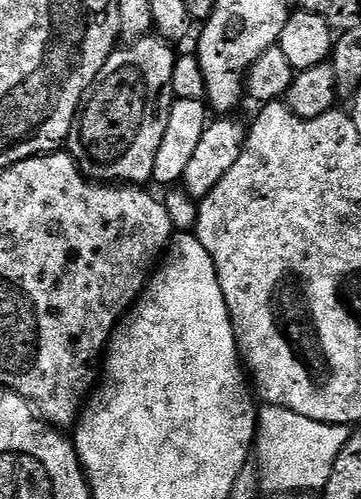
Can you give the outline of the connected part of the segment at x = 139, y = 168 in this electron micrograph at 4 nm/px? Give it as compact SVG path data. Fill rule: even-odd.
M132 47L114 50L110 54L109 59L101 65L101 69L97 72L97 77L93 79L89 89L81 95L81 104L77 108L77 118L73 122L73 129L69 132L67 141L67 151L73 160L77 163L77 168L80 170L82 176L90 182L122 182L125 184L134 184L141 186L141 183L151 180L154 175L154 166L157 163L158 156L161 152L162 138L165 137L165 126L167 123L164 115L157 115L159 112L159 100L163 90L167 90L168 86L173 81L173 74L175 73L175 61L177 59L176 53L171 52L132 52Z

